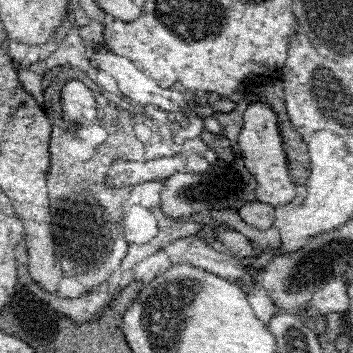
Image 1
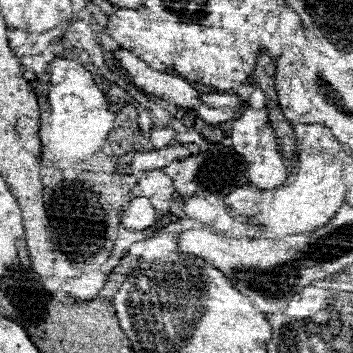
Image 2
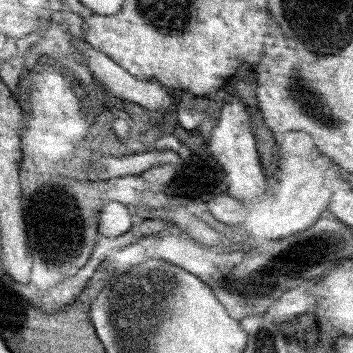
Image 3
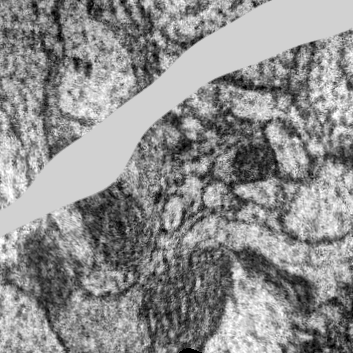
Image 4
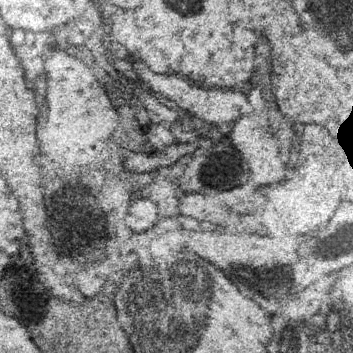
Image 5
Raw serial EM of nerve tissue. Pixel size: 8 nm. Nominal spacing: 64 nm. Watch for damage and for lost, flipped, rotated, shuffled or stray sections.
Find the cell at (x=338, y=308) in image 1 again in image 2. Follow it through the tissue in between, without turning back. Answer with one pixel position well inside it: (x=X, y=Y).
(x=307, y=303)

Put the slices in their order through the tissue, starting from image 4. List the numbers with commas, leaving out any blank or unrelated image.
4, 5, 2, 3, 1

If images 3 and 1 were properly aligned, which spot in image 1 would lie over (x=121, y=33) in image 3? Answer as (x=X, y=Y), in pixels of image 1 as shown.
(x=143, y=38)

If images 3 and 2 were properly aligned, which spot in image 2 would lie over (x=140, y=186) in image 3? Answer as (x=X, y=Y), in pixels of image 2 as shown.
(x=162, y=180)

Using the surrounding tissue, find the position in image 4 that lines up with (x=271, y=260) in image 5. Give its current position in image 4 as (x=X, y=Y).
(x=298, y=263)

